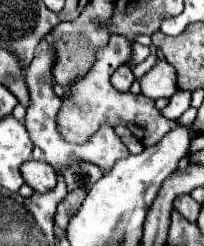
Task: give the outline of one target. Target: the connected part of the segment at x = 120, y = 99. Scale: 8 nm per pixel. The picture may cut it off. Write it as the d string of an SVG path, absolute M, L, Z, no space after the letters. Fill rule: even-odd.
M111 35L109 37L109 45L107 47L99 47L95 51L95 63L91 65L91 69L79 77L75 83L71 83L67 87L67 95L63 97L63 105L61 111L57 115L57 129L61 133L61 137L69 143L83 143L89 141L91 135L95 135L95 131L99 129L101 123L109 123L109 125L127 125L131 129L131 133L145 145L155 145L157 141L163 139L165 133L169 133L171 127L177 127L175 121L165 119L153 105L153 99L145 97L145 95L133 95L133 93L121 93L117 91L111 83L109 77L113 75L113 71L120 65L126 64L130 59L133 41L123 37L123 35Z

